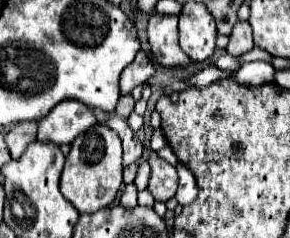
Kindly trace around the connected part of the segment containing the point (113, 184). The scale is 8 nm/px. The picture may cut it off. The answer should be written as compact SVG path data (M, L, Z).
M94 125L88 131L80 133L66 157L66 165L60 179L62 195L80 211L94 213L98 209L108 207L122 185L122 145L120 137L108 129L106 125Z

